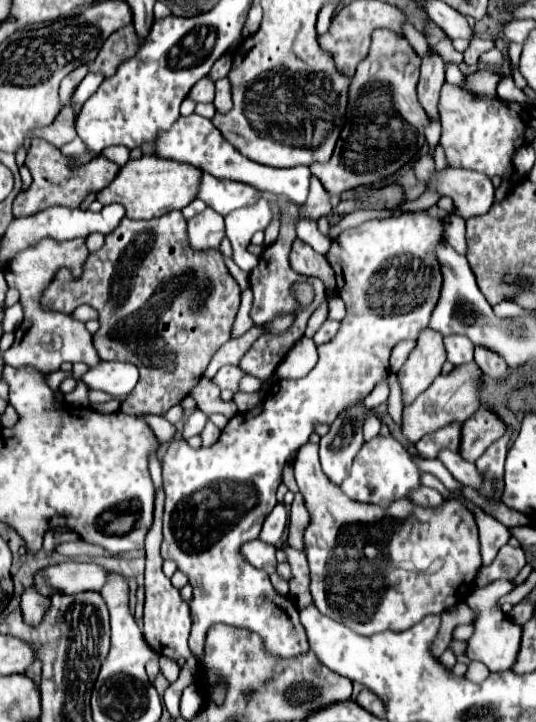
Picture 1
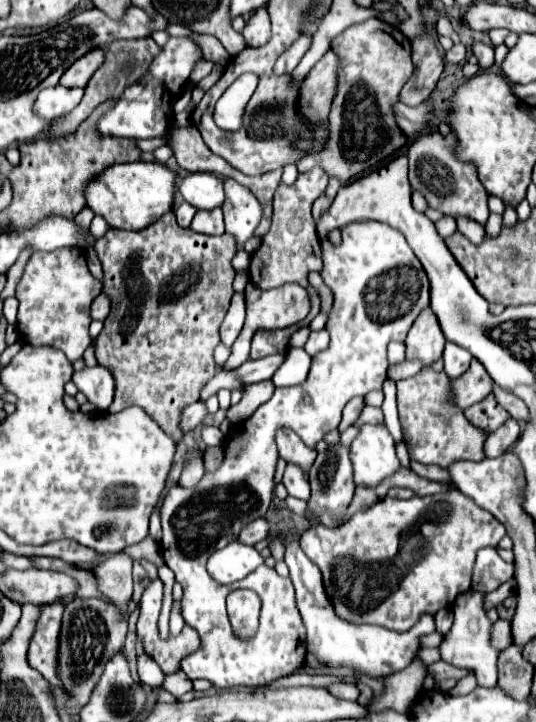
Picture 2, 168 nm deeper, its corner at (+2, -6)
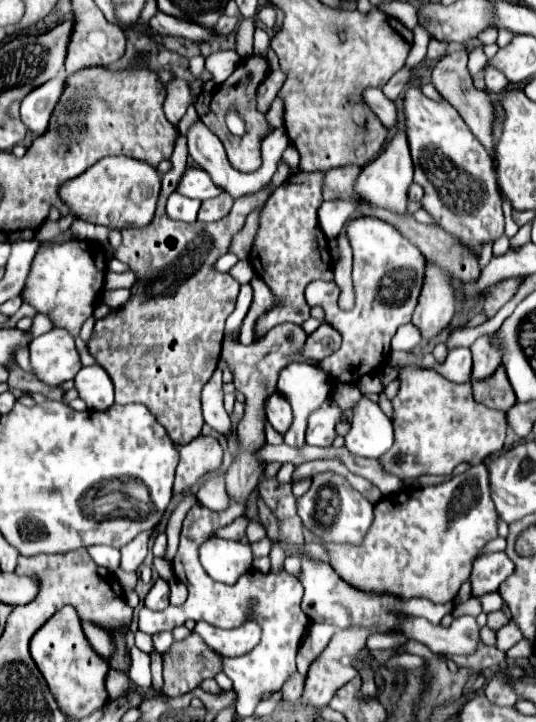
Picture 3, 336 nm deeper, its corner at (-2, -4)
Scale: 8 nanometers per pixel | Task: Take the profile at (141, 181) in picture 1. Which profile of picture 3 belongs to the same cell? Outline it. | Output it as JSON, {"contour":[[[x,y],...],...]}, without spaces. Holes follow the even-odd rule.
{"contour":[[[108,156],[96,162],[78,178],[68,180],[60,186],[60,196],[64,204],[72,208],[72,214],[80,220],[102,224],[106,228],[142,228],[148,226],[154,218],[154,210],[160,196],[160,174],[150,164],[144,164],[136,158]]]}

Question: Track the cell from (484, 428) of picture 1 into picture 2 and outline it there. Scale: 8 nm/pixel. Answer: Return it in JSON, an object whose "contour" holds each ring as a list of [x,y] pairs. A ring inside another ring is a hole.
{"contour":[[[492,394],[490,398],[476,402],[476,406],[464,410],[464,414],[474,426],[480,426],[486,432],[494,432],[510,418],[510,414],[496,402],[496,398],[492,398]]]}

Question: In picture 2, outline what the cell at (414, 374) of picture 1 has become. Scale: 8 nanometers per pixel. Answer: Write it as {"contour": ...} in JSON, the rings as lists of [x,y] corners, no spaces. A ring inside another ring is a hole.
{"contour":[[[426,306],[416,322],[412,324],[408,338],[406,338],[406,358],[420,358],[424,366],[430,366],[442,356],[446,338],[432,314],[432,308]]]}

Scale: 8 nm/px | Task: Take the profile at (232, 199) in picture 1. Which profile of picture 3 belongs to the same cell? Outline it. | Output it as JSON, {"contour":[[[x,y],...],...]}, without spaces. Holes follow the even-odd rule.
{"contour":[[[188,168],[178,184],[178,194],[188,196],[188,198],[196,198],[202,202],[216,198],[220,192],[222,190],[212,182],[208,172],[200,170],[200,168]]]}

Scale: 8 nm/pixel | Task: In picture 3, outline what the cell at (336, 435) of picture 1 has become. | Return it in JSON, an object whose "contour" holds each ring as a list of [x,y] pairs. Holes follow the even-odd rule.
{"contour":[[[320,472],[312,476],[310,490],[296,502],[298,516],[302,524],[314,532],[322,540],[336,540],[336,542],[352,542],[360,544],[364,538],[364,532],[372,524],[372,512],[374,506],[356,490],[350,486],[350,482],[336,474],[336,472]]]}

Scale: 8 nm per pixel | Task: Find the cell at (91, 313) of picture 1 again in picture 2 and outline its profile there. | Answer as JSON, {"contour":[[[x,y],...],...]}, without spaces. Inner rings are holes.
{"contour":[[[102,292],[102,294],[98,294],[96,300],[92,302],[92,310],[90,310],[90,314],[92,314],[94,320],[106,320],[108,312],[110,312],[110,298]]]}

